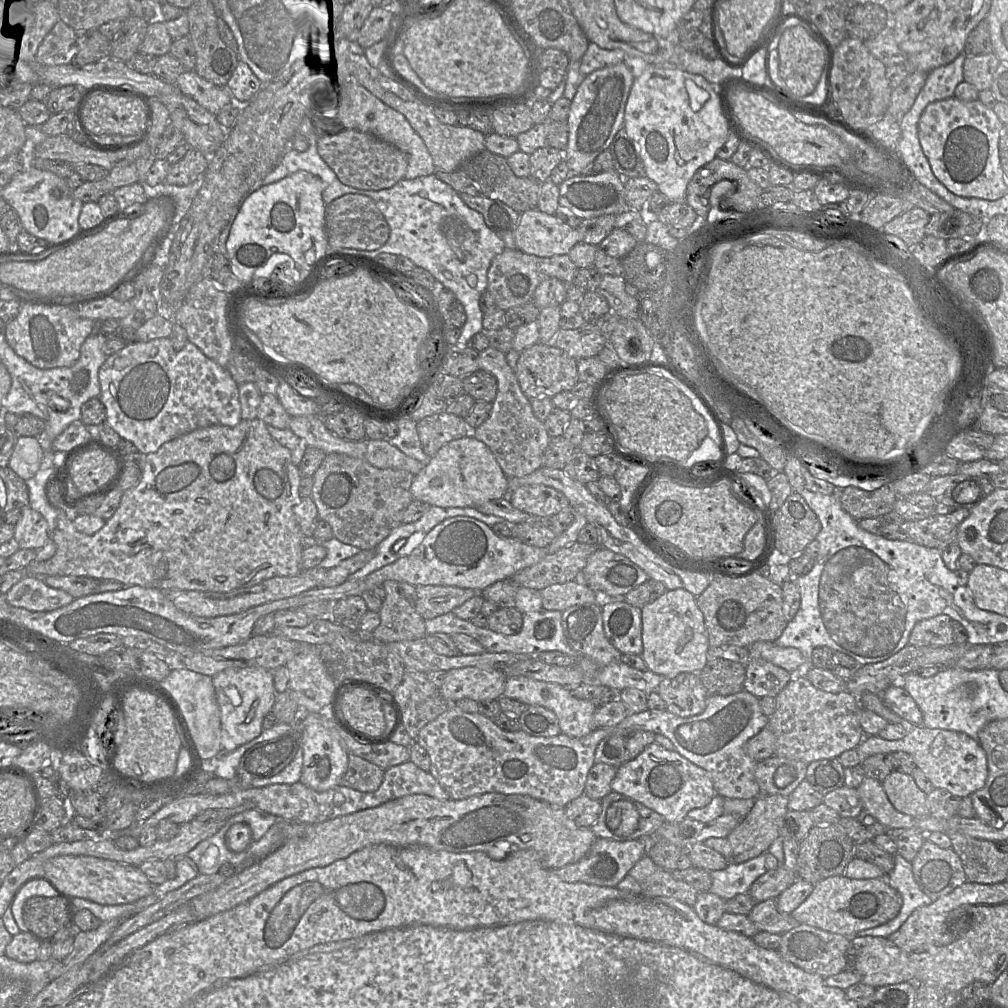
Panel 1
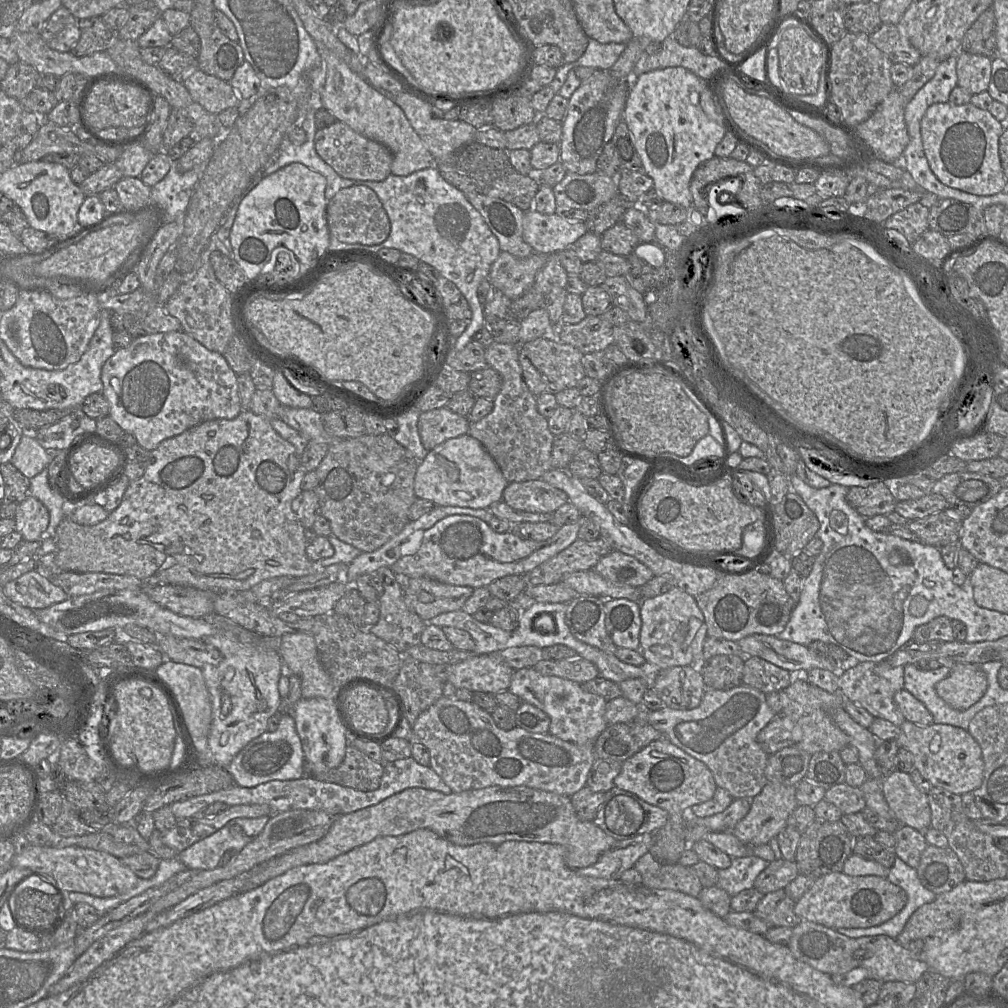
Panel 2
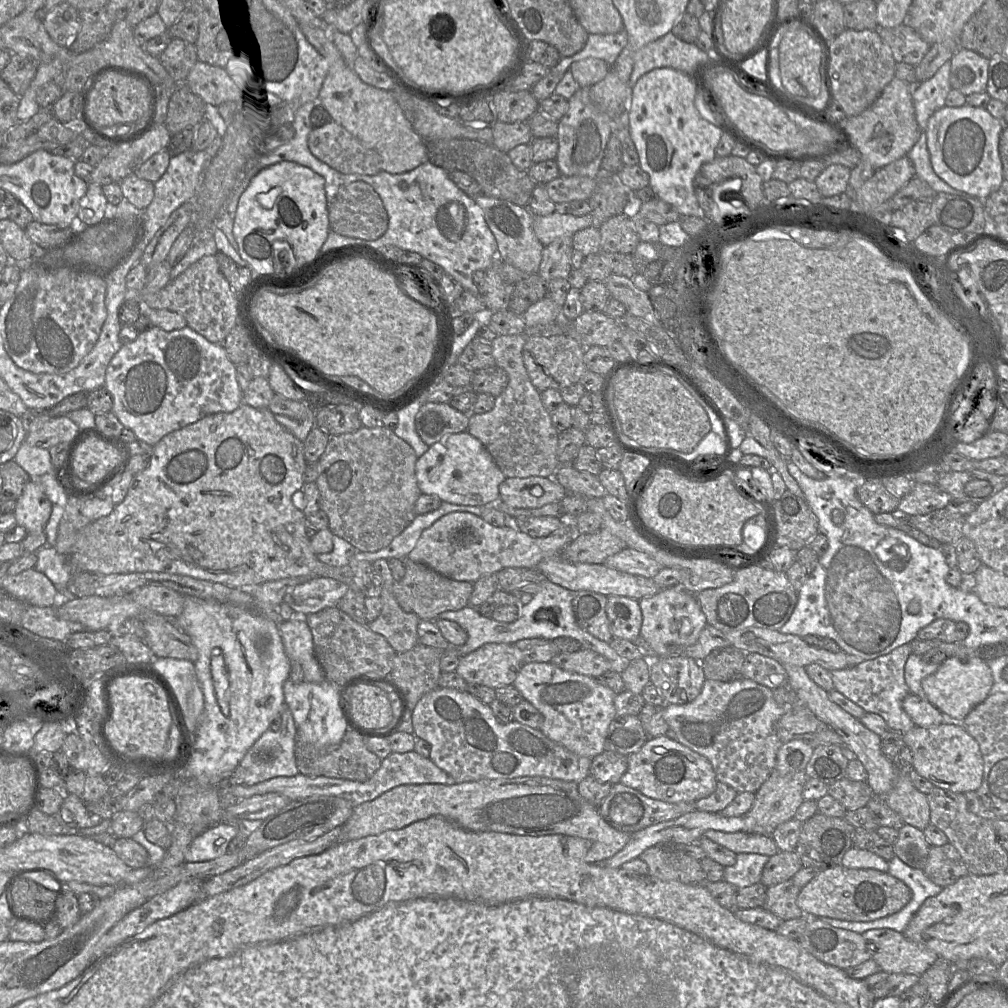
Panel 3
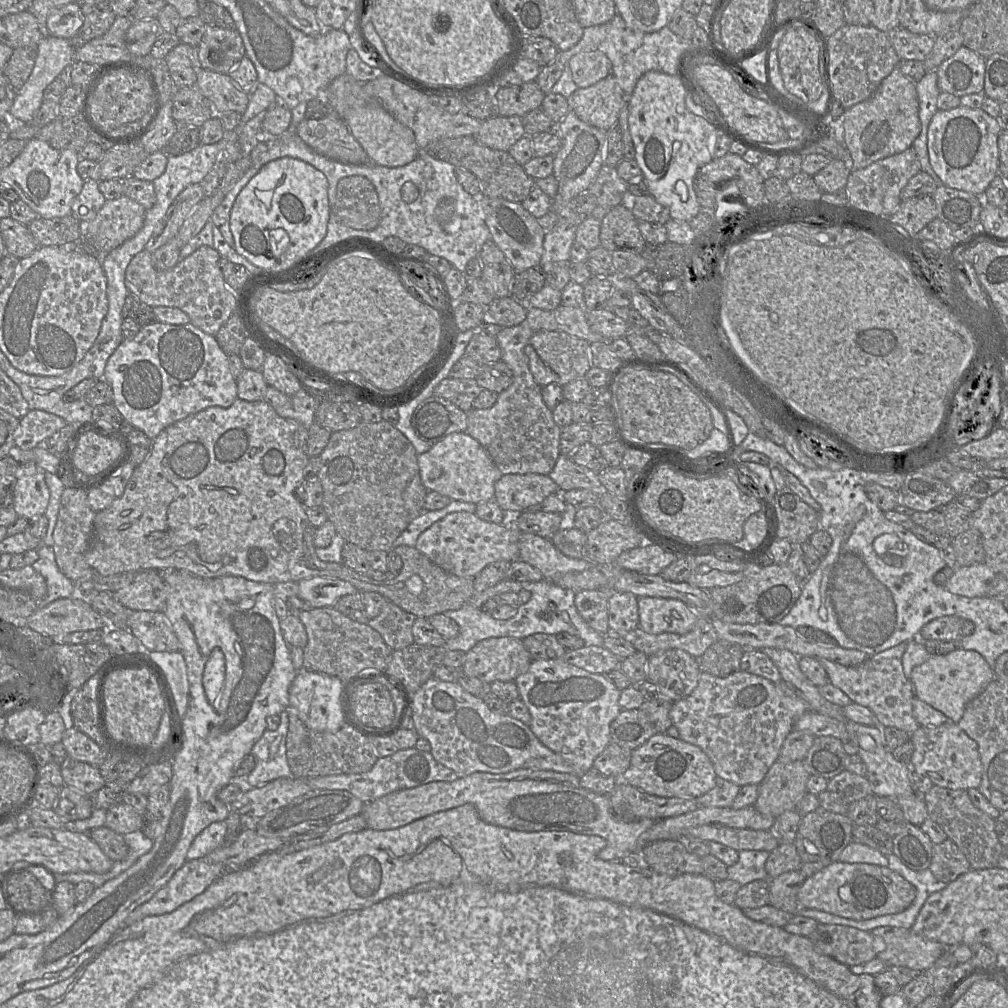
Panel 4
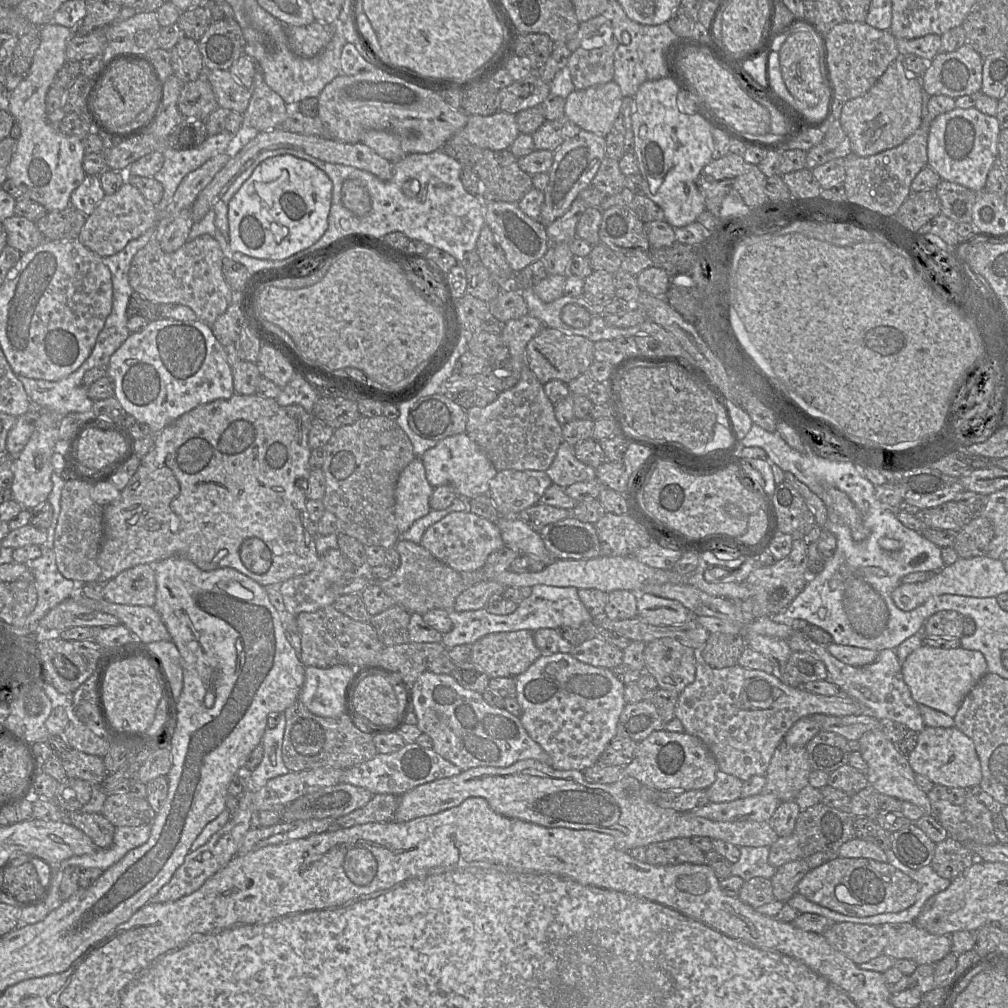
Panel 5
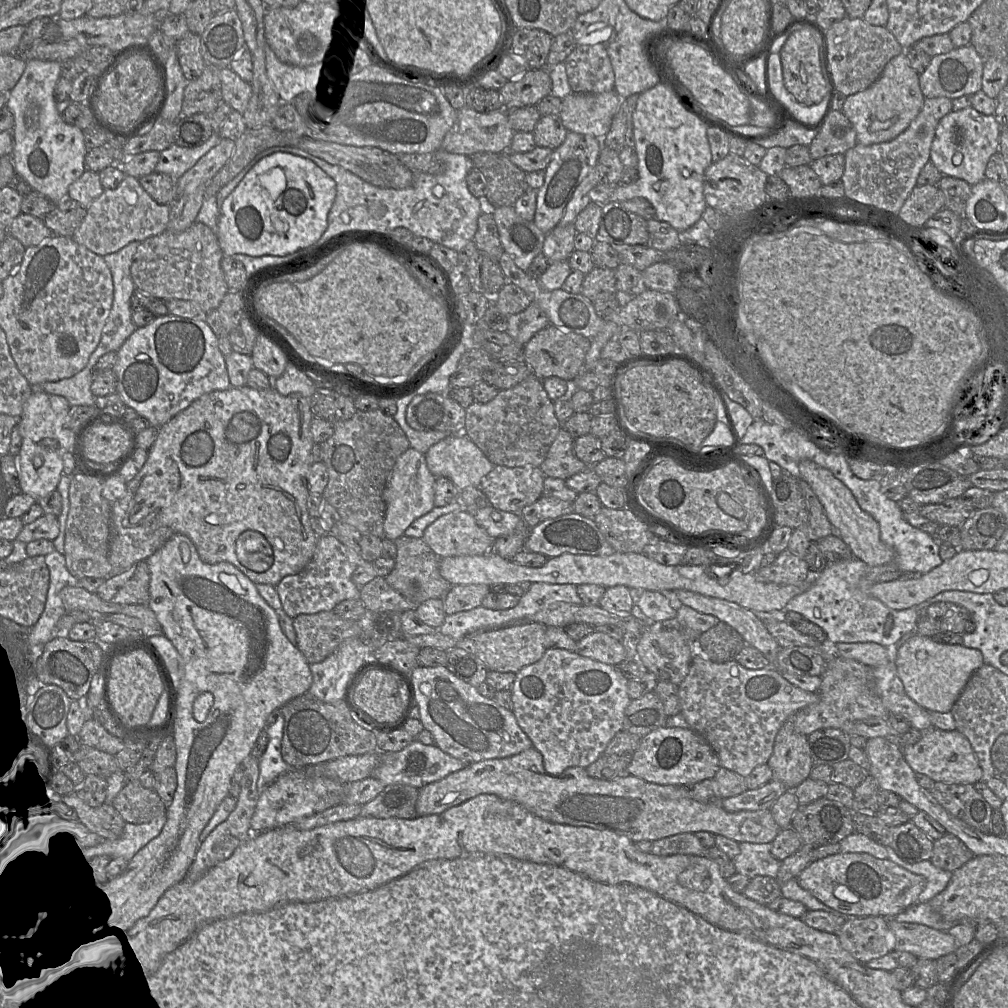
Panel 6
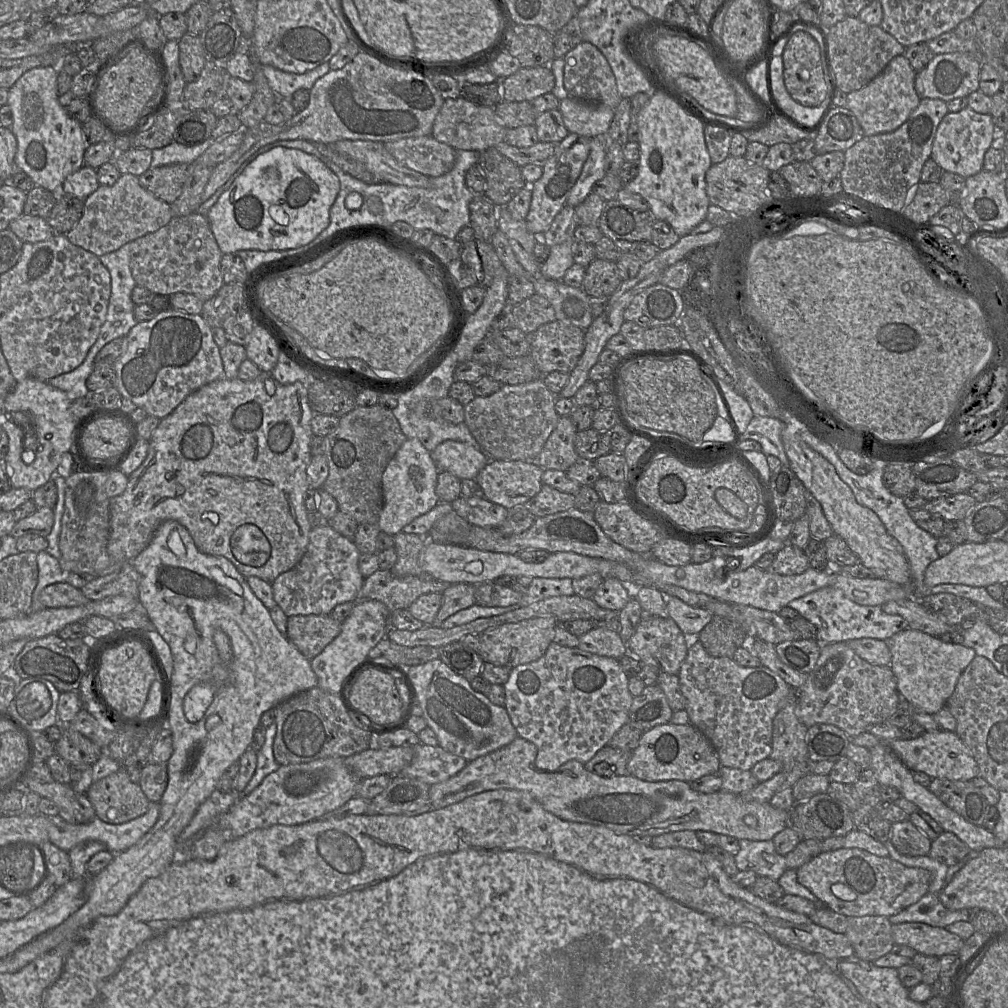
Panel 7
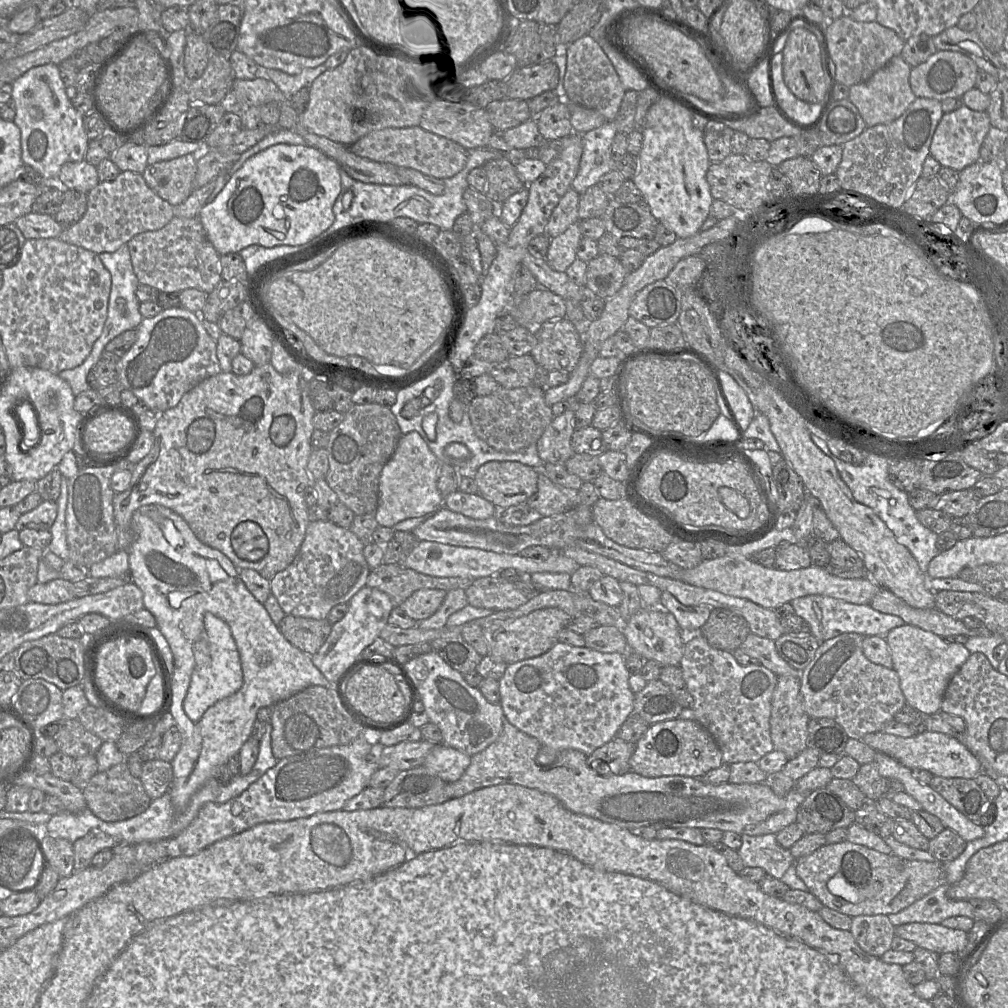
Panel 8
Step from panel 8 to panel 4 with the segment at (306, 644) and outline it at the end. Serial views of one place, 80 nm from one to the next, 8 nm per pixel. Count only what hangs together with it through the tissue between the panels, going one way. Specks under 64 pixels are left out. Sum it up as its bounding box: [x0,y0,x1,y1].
[295,607,393,682]

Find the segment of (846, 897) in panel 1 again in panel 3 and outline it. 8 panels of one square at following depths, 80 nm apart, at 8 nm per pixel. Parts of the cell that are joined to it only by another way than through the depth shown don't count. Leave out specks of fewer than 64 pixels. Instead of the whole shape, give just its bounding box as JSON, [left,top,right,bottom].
[797,865,912,922]

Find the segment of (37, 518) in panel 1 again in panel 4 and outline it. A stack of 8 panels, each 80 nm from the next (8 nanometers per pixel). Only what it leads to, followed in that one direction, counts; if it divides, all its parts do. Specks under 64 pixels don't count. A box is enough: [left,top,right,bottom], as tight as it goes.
[13,462,50,520]

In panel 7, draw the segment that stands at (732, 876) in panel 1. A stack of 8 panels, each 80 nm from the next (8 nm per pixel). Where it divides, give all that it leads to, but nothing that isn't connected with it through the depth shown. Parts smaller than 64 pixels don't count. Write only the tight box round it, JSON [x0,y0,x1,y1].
[735,840,788,880]

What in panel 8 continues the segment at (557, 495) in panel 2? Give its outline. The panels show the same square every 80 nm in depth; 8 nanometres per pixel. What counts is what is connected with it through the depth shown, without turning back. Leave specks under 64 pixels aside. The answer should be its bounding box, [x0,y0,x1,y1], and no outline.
[473,461,539,509]

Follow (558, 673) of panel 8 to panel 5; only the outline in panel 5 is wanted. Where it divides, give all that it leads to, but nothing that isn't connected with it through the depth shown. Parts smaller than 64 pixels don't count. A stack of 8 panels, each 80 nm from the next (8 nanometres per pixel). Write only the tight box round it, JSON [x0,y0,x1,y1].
[514,653,626,770]

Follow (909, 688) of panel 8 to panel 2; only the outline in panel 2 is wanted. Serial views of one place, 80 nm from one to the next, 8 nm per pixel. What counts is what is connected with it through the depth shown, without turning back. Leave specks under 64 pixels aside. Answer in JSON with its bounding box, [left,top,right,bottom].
[936,664,988,711]

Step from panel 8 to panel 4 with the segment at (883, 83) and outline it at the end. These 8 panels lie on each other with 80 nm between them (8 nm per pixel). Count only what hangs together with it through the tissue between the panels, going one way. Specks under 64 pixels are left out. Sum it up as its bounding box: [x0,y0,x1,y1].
[840,66,921,171]

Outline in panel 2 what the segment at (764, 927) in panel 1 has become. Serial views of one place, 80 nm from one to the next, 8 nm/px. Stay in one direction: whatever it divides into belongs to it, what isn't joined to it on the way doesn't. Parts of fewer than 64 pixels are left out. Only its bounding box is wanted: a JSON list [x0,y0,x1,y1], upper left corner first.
[753,889,802,928]

